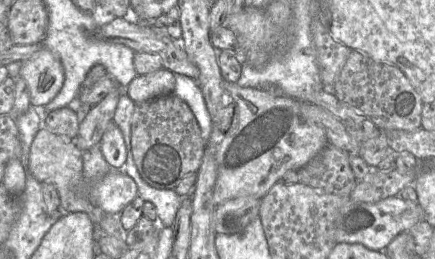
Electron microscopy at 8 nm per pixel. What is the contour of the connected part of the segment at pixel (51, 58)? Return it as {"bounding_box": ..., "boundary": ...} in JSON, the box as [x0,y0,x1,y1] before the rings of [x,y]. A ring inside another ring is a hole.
{"bounding_box":[19,47,65,107],"boundary":[[[47,47],[24,61],[19,75],[29,87],[33,107],[46,106],[63,87],[65,73],[59,58]]]}

